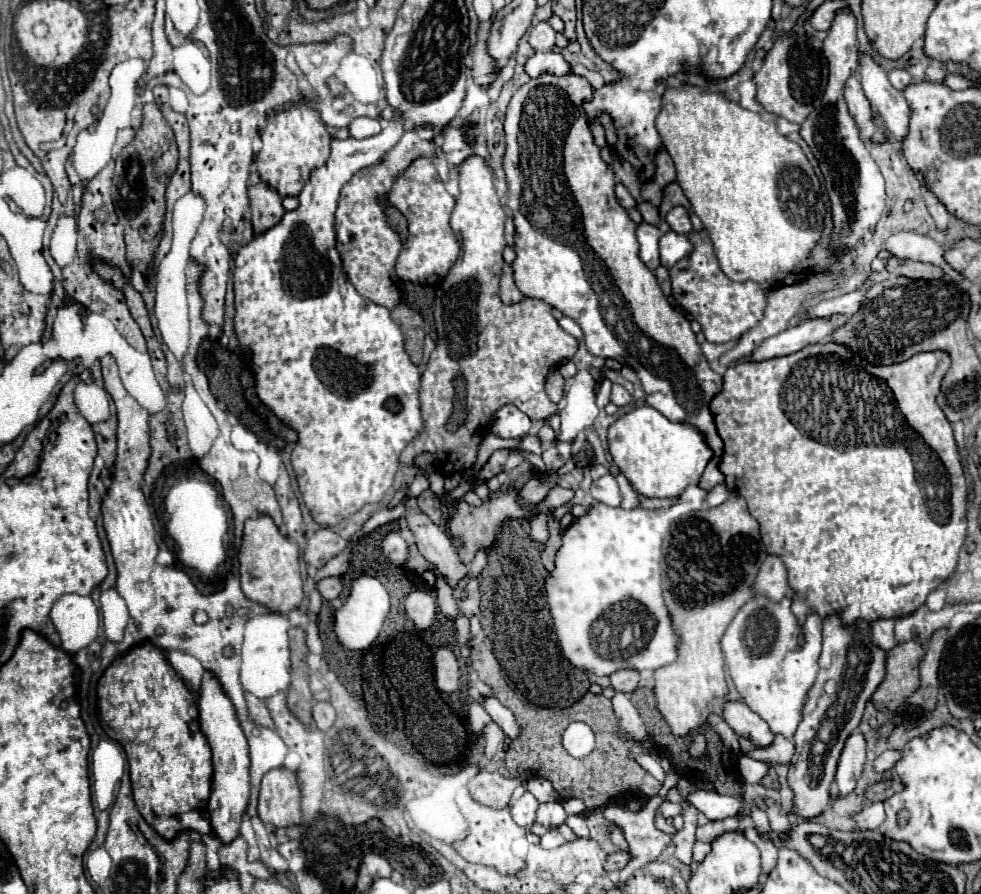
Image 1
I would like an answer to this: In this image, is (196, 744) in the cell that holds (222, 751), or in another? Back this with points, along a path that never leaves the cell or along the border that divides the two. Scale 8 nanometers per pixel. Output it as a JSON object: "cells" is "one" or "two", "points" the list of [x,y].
{"cells":"two","points":[[197,702],[201,732],[205,735],[212,752],[212,792],[209,801],[206,803],[212,830]]}

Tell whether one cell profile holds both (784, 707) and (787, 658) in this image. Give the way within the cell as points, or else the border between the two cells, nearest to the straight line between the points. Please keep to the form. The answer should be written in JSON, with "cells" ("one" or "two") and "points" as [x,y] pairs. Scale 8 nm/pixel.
{"cells":"one","points":[[791,683]]}

